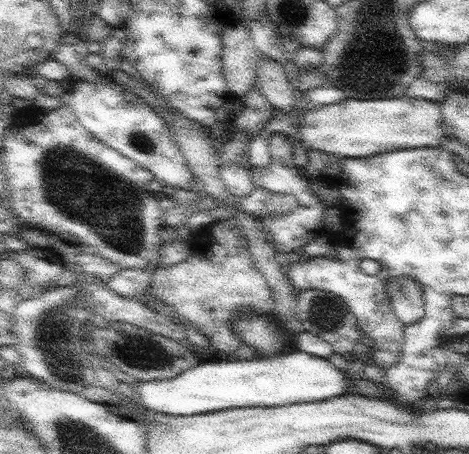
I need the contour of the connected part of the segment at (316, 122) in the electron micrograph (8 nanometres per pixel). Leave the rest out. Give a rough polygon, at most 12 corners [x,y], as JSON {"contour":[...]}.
{"contour":[[441,103],[307,111],[303,148],[360,159],[447,141]]}

